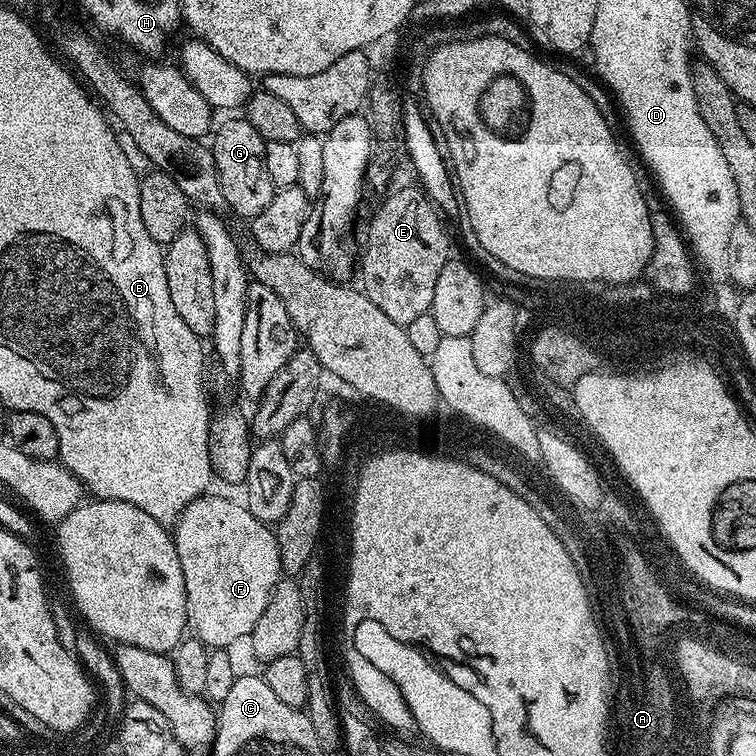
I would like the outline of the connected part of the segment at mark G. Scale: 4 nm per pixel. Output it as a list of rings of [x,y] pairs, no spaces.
[[[246,118],[228,120],[220,129],[215,129],[210,140],[210,147],[214,154],[214,166],[218,170],[218,186],[222,186],[222,198],[225,205],[233,208],[240,216],[251,218],[262,214],[266,206],[270,206],[270,198],[276,192],[270,174],[266,174],[264,165],[264,145],[266,141],[250,126]]]

